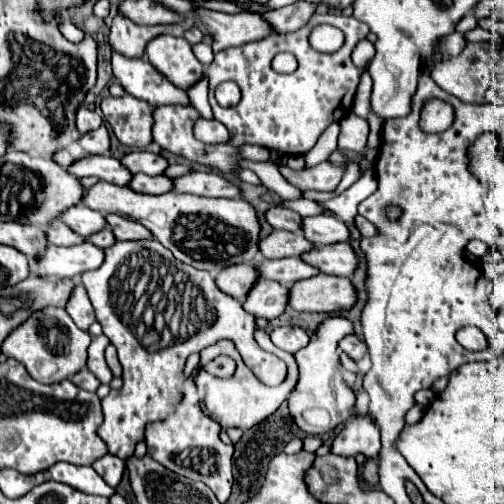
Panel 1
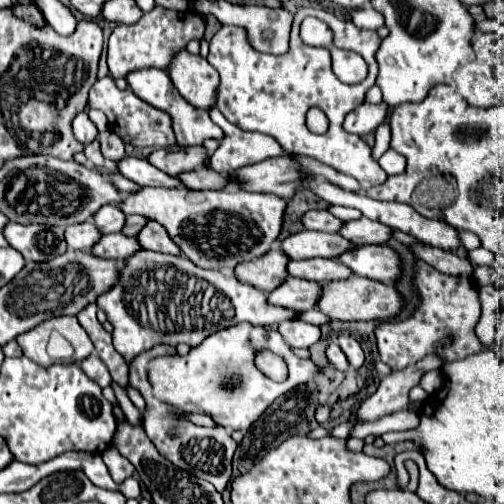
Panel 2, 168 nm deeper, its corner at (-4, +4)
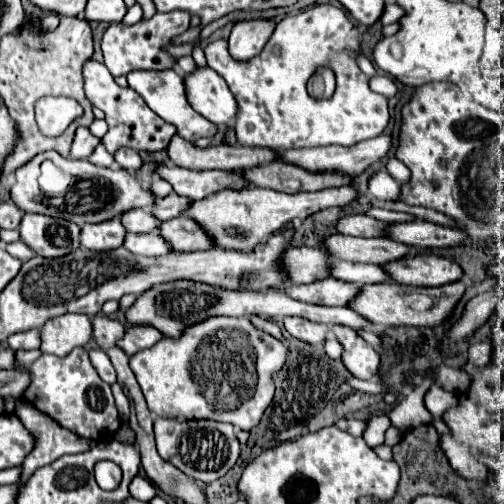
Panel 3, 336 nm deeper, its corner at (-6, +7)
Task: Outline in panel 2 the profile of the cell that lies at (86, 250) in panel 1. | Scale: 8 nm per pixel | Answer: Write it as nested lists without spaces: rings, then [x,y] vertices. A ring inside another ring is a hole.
[[[122,233],[102,235],[100,241],[90,249],[90,253],[102,259],[126,259],[140,249],[136,237],[126,237]]]

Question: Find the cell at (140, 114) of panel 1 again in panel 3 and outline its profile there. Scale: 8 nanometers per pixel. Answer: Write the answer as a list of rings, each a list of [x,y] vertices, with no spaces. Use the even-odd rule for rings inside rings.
[[[94,58],[84,62],[82,68],[84,74],[84,90],[88,100],[100,108],[106,114],[106,122],[108,122],[108,132],[102,138],[106,150],[110,154],[114,154],[118,148],[132,148],[132,150],[146,150],[146,152],[158,152],[168,148],[170,138],[176,134],[176,128],[164,120],[160,120],[146,104],[144,100],[140,100],[140,96],[136,92],[132,92],[132,88],[120,88],[112,74],[108,72],[108,68],[100,62],[96,62]]]

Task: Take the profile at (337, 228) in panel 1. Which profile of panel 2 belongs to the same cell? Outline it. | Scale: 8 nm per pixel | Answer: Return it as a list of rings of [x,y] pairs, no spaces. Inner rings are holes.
[[[360,217],[356,221],[342,223],[338,233],[344,239],[350,239],[350,243],[356,243],[356,245],[362,243],[364,245],[364,243],[386,243],[390,239],[392,229],[382,225],[382,223],[374,223],[366,217]]]

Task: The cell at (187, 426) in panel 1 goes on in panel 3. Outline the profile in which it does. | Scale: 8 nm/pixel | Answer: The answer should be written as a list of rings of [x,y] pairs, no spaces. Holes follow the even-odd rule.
[[[156,418],[154,432],[156,432],[158,454],[162,456],[162,460],[170,462],[186,476],[204,484],[210,484],[220,476],[224,476],[240,456],[240,443],[230,424],[218,424],[212,420],[178,422],[168,418]]]

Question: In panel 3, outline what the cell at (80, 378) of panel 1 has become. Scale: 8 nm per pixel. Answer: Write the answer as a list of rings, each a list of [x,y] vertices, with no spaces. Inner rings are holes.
[[[90,350],[90,360],[92,360],[92,366],[96,368],[96,372],[100,374],[100,378],[104,382],[108,382],[108,384],[116,382],[114,366],[112,366],[112,362],[104,350]]]

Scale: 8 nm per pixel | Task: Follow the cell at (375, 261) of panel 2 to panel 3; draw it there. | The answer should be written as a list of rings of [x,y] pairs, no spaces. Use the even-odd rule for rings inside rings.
[[[434,254],[406,256],[404,260],[386,264],[384,270],[392,276],[392,280],[410,286],[444,286],[464,276],[456,262]]]

